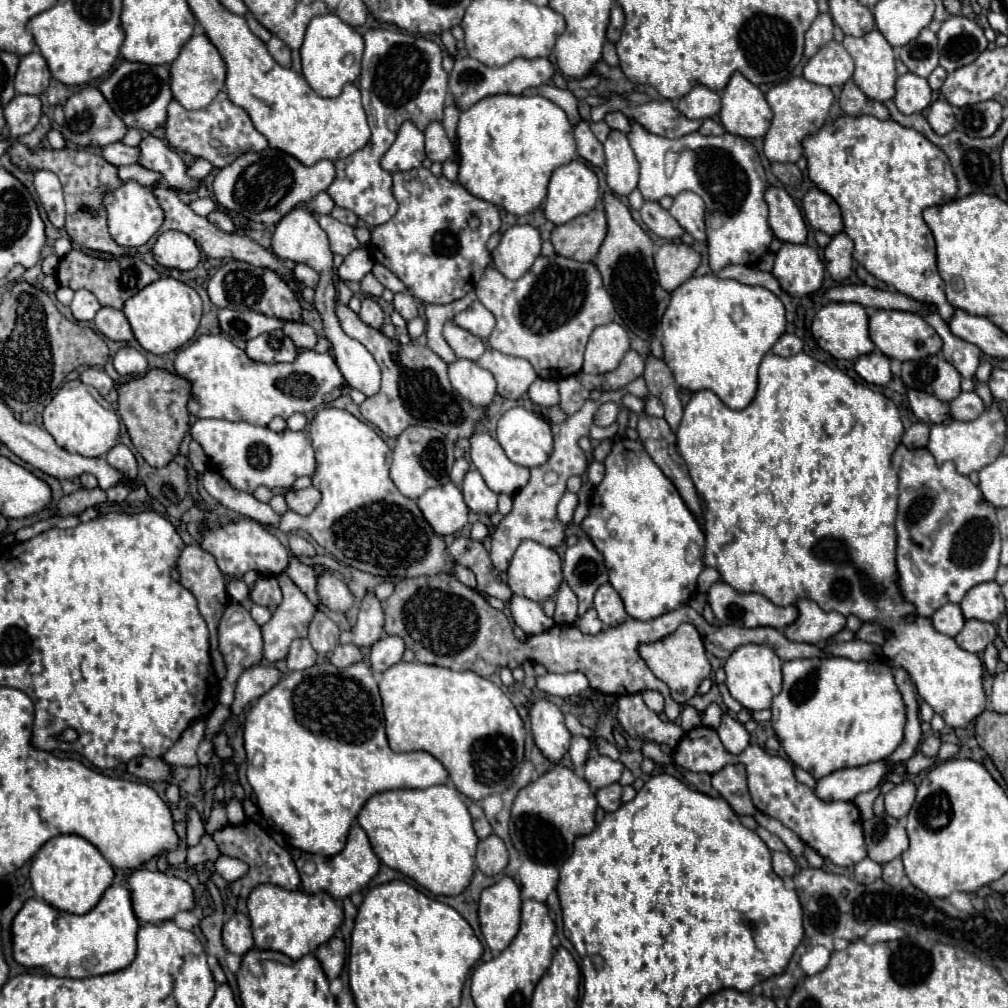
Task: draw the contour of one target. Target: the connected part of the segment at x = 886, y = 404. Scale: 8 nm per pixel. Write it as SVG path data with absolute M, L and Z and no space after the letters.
M800 352L790 358L782 358L776 354L766 354L760 362L758 370L758 392L750 406L744 410L730 410L714 392L700 390L694 392L688 406L684 408L682 422L676 430L678 438L678 452L684 458L690 478L696 486L696 492L702 500L702 514L704 514L704 532L706 532L706 550L704 550L704 564L710 568L716 568L726 584L730 584L736 592L756 592L772 600L776 606L788 606L794 604L800 598L814 600L822 610L826 612L840 612L842 616L856 616L860 622L872 622L878 624L884 630L884 644L882 652L886 662L892 668L904 668L910 674L910 680L914 682L920 698L928 702L934 712L938 712L944 722L952 728L964 728L970 724L972 718L976 718L984 706L986 706L986 694L982 690L982 670L984 664L980 658L972 652L962 650L952 636L940 634L932 626L932 618L922 618L916 614L916 608L912 602L908 602L902 596L902 590L898 586L898 568L896 568L896 530L895 522L898 508L898 475L892 468L892 454L902 442L904 426L900 420L900 412L896 404L886 398L880 392L870 390L864 384L858 384L848 374L830 368L808 354Z

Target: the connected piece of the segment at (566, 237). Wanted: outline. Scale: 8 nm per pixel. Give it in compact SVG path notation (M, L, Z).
M594 208L552 230L552 244L564 258L592 262L606 236L606 216L602 208Z

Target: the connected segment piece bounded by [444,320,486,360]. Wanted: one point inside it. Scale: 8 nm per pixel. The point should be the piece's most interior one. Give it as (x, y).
(465, 345)

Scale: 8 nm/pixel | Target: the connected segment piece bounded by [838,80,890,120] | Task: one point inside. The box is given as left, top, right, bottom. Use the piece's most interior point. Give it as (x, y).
(853, 101)

